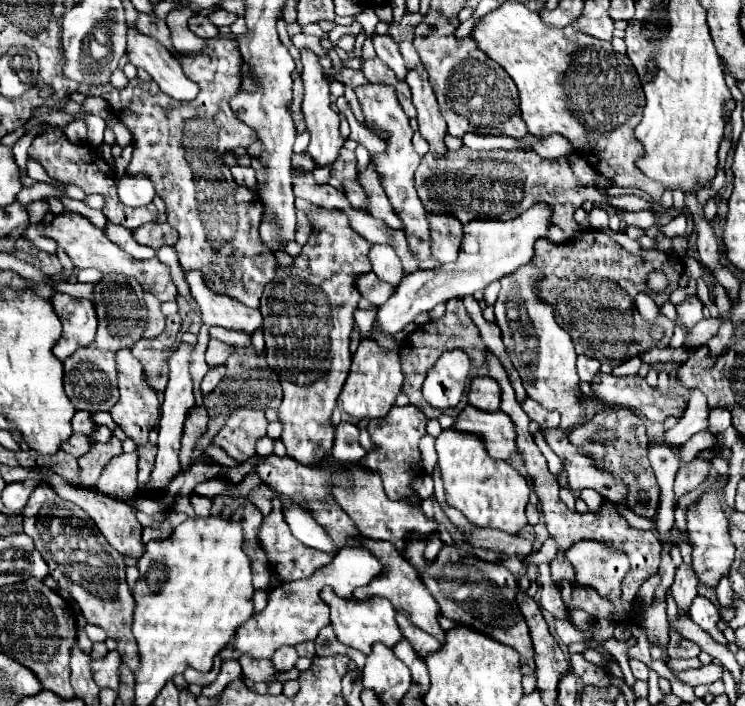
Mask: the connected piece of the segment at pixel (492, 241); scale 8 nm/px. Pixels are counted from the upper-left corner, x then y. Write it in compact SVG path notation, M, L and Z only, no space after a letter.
M536 204L514 220L472 220L464 226L464 238L460 246L458 260L432 270L418 270L402 278L396 292L390 296L386 304L378 308L374 328L370 330L370 338L374 334L392 336L400 332L406 324L414 322L420 312L430 312L436 304L448 302L456 296L470 296L484 290L490 282L500 280L500 276L512 274L516 268L526 264L534 256L534 242L538 238L546 238L548 226L552 224L552 212L548 204Z

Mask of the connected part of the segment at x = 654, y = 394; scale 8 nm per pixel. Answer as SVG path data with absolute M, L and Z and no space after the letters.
M598 372L596 382L592 382L590 386L602 402L628 408L634 414L654 422L664 422L668 416L682 416L686 408L682 398L662 396L638 374L616 378L612 374Z

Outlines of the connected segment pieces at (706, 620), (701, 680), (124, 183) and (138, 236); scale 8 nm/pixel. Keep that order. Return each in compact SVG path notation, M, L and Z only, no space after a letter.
M700 595L696 596L689 608L689 614L691 620L708 632L717 643L722 645L728 643L717 627L717 621L720 618L718 610L709 599Z
M710 663L708 666L700 666L696 670L684 670L676 676L690 686L698 686L698 684L712 684L716 680L722 680L722 674L724 674L722 664Z
M120 174L116 176L116 186L118 186L118 198L122 204L126 206L144 206L148 202L152 202L156 190L152 186L152 182L144 176L144 174Z
M142 224L140 228L132 230L134 240L138 240L138 244L150 246L150 248L158 249L164 244L174 246L178 240L178 232L170 226L170 224Z

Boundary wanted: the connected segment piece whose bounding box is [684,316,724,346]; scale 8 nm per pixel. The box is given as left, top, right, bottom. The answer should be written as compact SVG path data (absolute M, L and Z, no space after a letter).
M704 318L700 320L688 334L684 344L686 346L704 346L710 338L714 338L718 334L720 324L724 324L724 318Z

